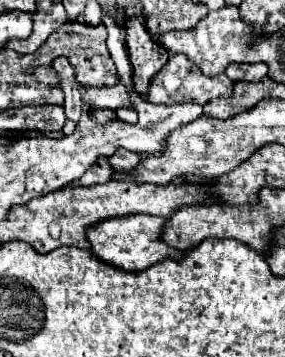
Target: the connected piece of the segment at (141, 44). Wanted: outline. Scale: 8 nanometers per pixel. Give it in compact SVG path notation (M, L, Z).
M130 16L124 22L126 28L126 48L128 58L132 62L132 80L138 94L146 92L150 86L150 78L168 62L168 52L154 42L150 32L146 30L144 16Z

